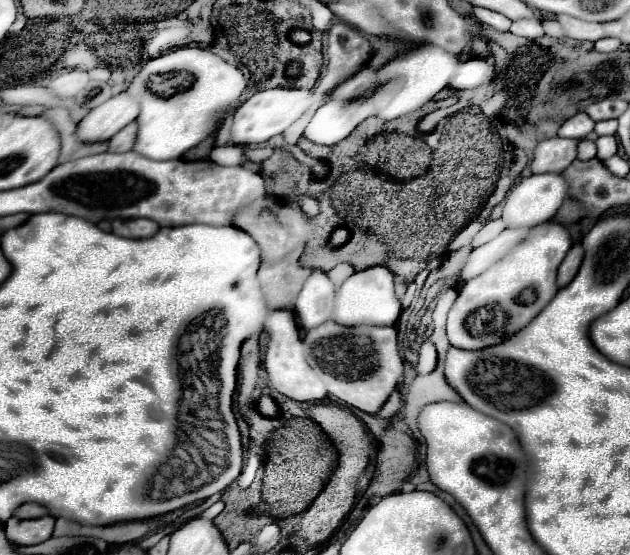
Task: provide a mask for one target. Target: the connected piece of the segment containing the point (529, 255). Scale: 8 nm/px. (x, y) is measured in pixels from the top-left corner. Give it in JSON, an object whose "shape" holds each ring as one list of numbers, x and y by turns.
{"shape":[[548,220,546,224,532,228,528,238,514,246,514,250,508,252,490,270,472,282,466,282,448,314,450,344,464,350,480,350,500,344,508,336,522,330,558,292,556,272,572,244,574,242,568,226,556,220]]}

